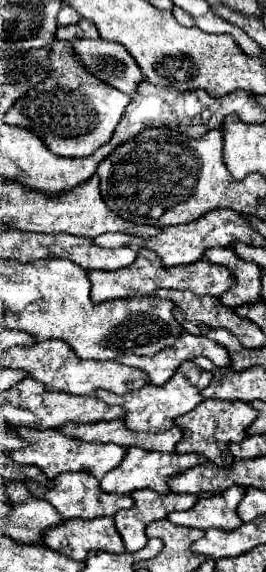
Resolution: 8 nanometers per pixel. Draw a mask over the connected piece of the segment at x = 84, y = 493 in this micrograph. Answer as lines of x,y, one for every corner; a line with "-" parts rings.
65,472
65,474
57,476
51,482
51,486
39,486
33,480
25,480
23,484
27,486
27,490
33,496
37,496
41,500
47,500
61,514
63,520
69,520
69,518
91,520
91,518
99,518
99,516
113,516
117,510
133,506
133,500
127,494
125,496
117,496
117,494
105,494
105,492
101,492
99,480
93,478
93,476
89,476
87,472

